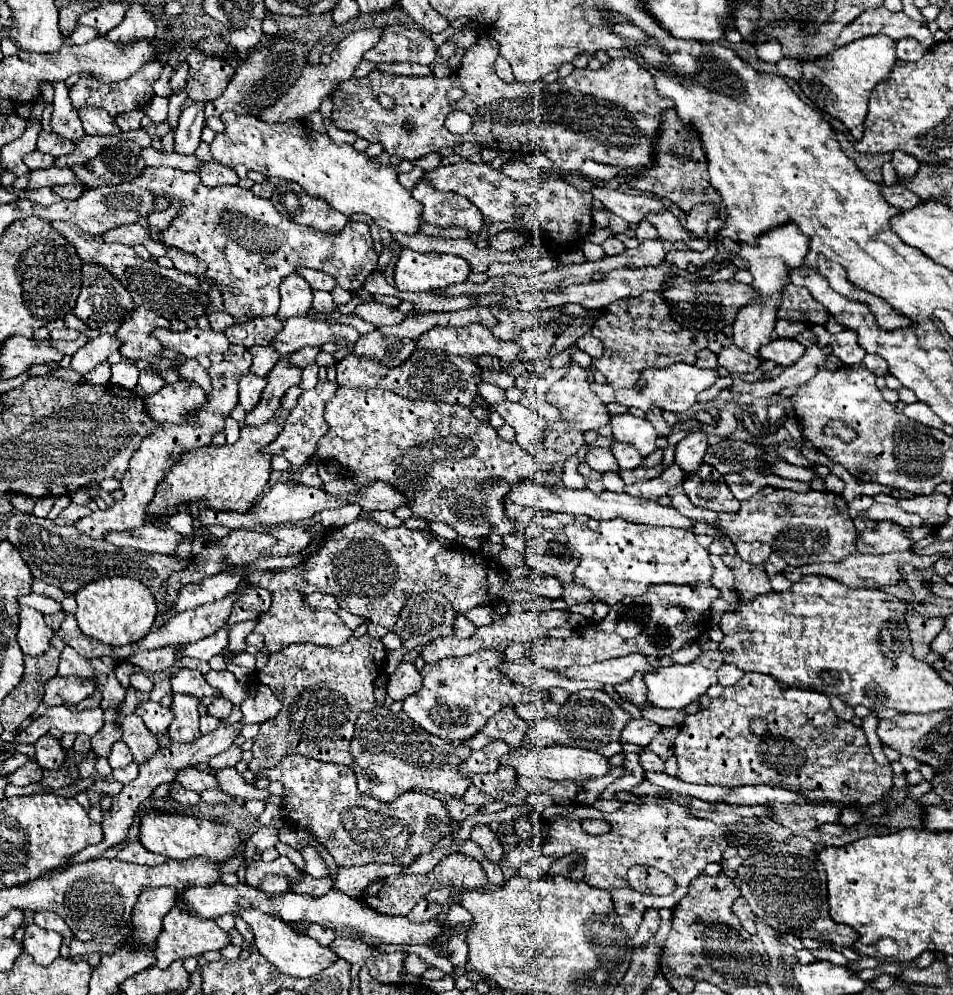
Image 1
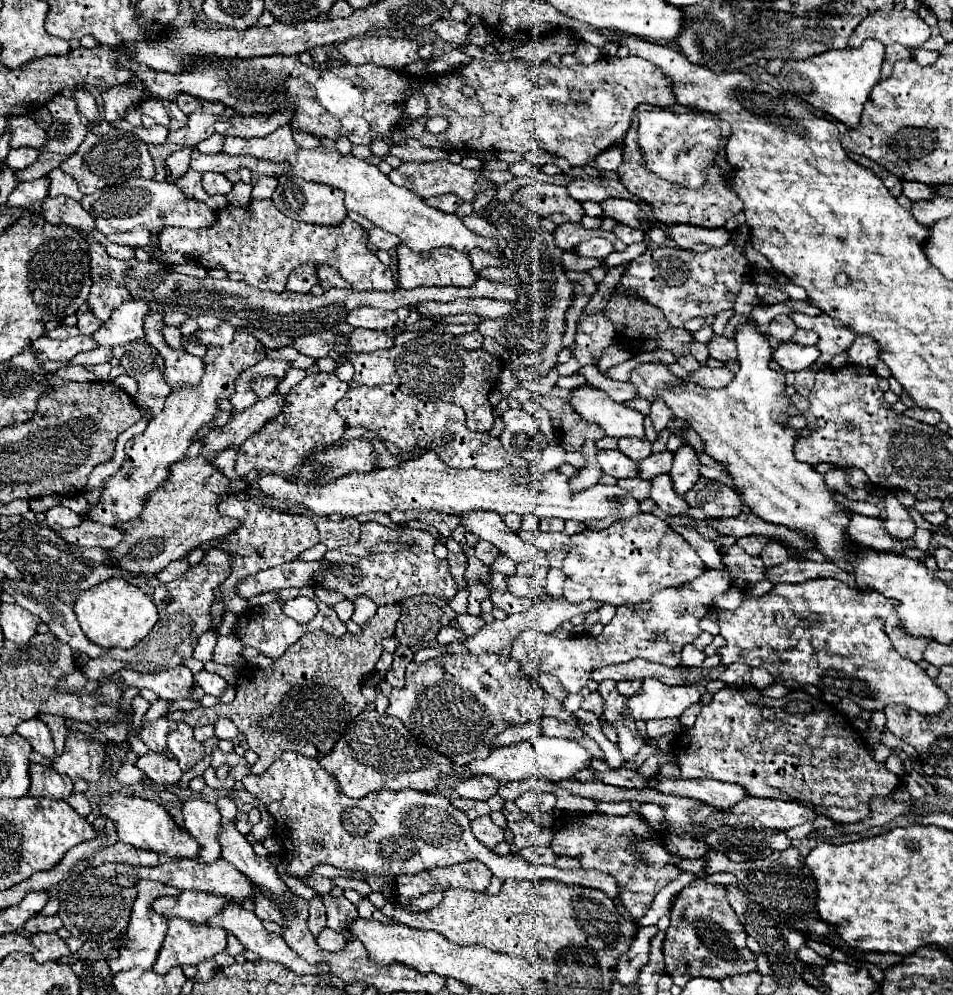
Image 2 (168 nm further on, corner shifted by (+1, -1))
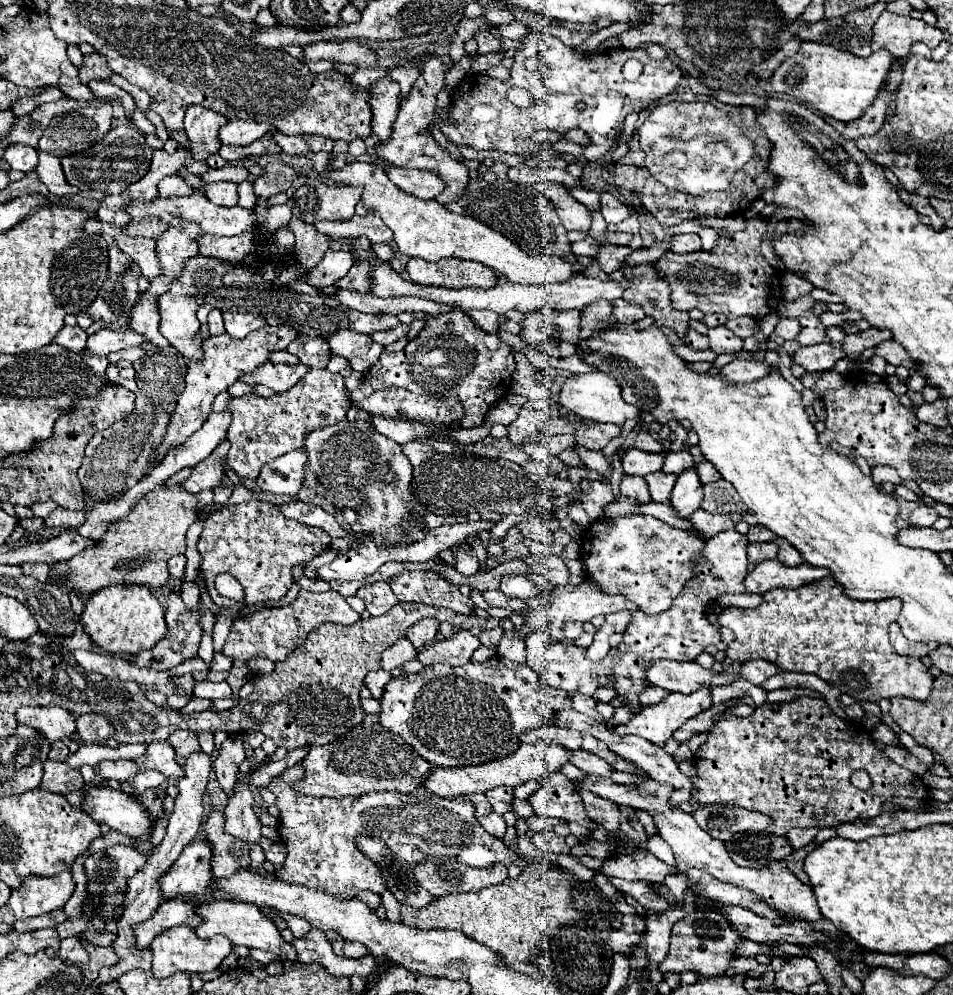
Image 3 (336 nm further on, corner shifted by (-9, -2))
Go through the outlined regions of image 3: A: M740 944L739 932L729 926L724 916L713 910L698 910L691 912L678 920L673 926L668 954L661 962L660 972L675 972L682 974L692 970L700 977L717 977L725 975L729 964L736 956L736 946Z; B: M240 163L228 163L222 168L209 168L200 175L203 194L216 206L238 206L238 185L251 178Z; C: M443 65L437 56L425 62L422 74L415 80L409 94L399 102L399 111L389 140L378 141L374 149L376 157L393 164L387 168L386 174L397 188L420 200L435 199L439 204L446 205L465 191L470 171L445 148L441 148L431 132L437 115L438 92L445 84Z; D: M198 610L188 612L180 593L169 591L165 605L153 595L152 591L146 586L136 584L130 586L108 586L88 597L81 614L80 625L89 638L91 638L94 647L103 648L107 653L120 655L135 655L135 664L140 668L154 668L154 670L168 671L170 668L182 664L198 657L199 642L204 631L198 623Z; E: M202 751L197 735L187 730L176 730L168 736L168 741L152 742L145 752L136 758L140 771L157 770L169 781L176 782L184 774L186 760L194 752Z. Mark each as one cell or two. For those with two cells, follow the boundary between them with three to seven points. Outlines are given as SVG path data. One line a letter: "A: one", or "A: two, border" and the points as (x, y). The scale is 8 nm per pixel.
A: one
B: two, border (237, 185), (230, 180), (218, 180), (203, 186)
C: two, border (393, 166), (407, 166), (432, 171), (444, 184), (435, 198)
D: two, border (165, 605), (163, 609), (166, 624), (164, 636), (153, 647), (139, 651), (135, 655)
E: two, border (168, 741), (173, 748), (174, 759), (183, 767)

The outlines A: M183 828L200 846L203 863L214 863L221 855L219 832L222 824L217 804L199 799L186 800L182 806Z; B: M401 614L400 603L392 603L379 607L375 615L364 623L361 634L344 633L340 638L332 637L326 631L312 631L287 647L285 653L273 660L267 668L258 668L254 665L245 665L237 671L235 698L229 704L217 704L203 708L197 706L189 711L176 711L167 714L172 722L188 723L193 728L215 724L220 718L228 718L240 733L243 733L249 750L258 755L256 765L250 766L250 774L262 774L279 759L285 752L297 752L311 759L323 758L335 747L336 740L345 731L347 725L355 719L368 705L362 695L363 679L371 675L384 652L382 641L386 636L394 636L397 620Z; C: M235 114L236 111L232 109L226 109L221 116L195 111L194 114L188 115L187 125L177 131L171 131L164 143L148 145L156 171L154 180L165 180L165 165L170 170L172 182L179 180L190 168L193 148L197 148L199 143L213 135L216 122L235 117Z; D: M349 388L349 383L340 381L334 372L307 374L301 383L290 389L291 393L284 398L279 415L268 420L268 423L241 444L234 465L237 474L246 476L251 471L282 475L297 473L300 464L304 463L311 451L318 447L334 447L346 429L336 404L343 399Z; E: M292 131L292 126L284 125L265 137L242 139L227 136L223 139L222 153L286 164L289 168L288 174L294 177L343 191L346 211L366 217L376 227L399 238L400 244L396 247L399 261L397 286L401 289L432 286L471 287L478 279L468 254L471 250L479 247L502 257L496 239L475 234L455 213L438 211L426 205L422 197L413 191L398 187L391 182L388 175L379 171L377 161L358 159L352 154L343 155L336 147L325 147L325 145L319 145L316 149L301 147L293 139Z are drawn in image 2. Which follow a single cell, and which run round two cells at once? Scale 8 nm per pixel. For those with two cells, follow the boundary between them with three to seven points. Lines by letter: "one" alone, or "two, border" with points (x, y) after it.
A: one
B: one
C: two, border (192, 148), (185, 146), (174, 150), (166, 157), (166, 164)
D: one
E: two, border (400, 244), (404, 244), (420, 253), (441, 246), (449, 246), (467, 253)

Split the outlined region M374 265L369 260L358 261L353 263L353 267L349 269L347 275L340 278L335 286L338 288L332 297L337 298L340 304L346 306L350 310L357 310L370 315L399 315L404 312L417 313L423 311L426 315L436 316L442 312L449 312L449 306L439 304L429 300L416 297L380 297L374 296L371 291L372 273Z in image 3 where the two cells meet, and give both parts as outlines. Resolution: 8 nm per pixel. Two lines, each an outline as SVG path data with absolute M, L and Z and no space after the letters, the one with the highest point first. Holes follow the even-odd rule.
M369 260L358 261L353 263L353 267L349 269L347 275L340 278L335 286L338 289L349 291L371 291L372 273L374 265Z
M337 289L332 297L350 310L357 310L370 315L399 315L404 312L417 313L423 311L426 315L436 316L449 312L449 306L416 297L380 297L372 292L349 291Z

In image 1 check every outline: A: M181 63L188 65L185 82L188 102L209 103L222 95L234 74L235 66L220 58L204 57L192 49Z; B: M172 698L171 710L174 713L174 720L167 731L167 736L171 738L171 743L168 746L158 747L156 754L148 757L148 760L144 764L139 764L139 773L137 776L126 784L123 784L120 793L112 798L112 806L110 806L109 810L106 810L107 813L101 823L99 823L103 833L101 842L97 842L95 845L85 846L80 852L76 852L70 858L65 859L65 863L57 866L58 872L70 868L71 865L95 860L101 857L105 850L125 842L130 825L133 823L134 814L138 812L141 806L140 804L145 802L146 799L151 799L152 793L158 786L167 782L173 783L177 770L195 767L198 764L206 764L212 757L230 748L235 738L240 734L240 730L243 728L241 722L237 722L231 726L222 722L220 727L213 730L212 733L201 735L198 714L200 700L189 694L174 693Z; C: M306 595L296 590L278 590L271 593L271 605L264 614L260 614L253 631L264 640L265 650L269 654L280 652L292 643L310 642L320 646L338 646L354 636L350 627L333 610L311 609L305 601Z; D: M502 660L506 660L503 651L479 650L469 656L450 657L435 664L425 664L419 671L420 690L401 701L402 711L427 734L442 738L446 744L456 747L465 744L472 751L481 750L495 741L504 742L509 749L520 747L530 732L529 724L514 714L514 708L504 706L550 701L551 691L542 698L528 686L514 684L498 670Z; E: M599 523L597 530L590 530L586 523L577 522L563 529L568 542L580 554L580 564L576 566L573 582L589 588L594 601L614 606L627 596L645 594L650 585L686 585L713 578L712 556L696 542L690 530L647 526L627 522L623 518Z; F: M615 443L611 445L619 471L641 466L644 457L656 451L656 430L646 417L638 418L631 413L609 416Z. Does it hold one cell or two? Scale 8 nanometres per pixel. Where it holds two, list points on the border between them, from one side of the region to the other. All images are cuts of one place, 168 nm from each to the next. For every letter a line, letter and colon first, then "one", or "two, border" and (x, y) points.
A: one
B: two, border (200, 734), (195, 740), (190, 742), (171, 742)
C: one
D: two, border (504, 708), (493, 714), (478, 732), (465, 743)
E: one
F: two, border (615, 441), (630, 443), (643, 457)

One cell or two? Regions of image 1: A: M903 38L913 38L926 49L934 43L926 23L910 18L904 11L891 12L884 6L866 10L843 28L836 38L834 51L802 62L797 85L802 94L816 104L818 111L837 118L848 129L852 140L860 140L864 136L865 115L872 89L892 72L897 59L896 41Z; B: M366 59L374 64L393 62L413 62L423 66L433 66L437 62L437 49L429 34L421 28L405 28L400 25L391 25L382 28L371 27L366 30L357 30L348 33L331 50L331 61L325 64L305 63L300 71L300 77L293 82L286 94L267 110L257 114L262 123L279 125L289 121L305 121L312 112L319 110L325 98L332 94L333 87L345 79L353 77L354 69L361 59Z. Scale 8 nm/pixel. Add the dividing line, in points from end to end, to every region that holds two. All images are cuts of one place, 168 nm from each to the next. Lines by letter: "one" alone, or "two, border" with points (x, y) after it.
A: two, border (895, 41), (883, 33), (876, 33), (859, 37), (836, 47)
B: two, border (380, 31), (379, 38), (363, 57)

